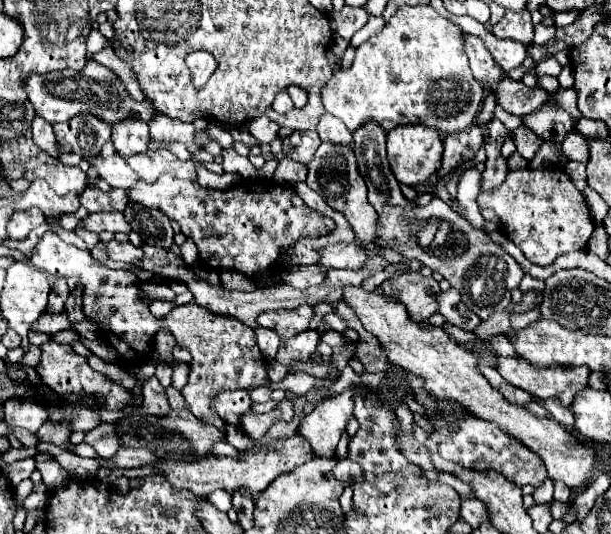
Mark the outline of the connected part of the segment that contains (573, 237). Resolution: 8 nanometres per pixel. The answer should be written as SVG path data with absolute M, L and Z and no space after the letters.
M561 167L509 171L503 185L491 193L479 193L477 203L479 203L479 207L491 207L497 213L497 217L501 219L503 235L507 239L511 239L525 253L525 257L531 263L541 265L541 267L551 265L563 253L585 249L585 245L587 245L587 241L595 229L591 213L585 205L581 191L577 191L577 187L571 183L571 177Z

